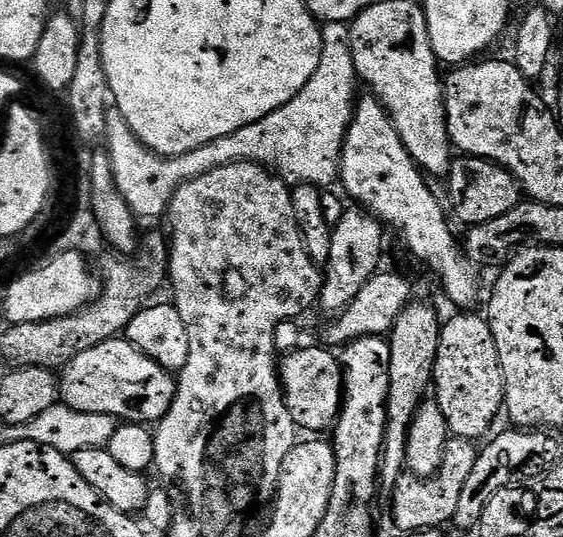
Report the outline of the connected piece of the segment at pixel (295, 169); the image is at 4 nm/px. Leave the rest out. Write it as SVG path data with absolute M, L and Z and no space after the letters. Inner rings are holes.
M326 22L321 27L322 48L321 63L317 64L317 71L289 100L289 104L277 108L277 112L269 112L261 120L253 124L245 124L245 128L237 128L237 132L229 132L229 136L221 136L217 140L209 140L201 148L193 148L176 158L164 158L161 154L154 154L150 148L140 140L129 128L125 116L111 108L107 112L107 132L105 135L105 153L111 158L111 167L119 195L129 204L135 213L136 219L160 218L162 219L171 206L175 193L189 180L197 180L197 176L205 176L205 172L213 172L213 168L225 168L225 164L238 162L258 162L260 166L270 168L288 186L300 186L309 183L321 190L330 189L338 181L340 156L343 154L344 140L354 118L354 107L357 100L355 90L359 85L359 77L353 64L351 55L351 27L345 22Z

